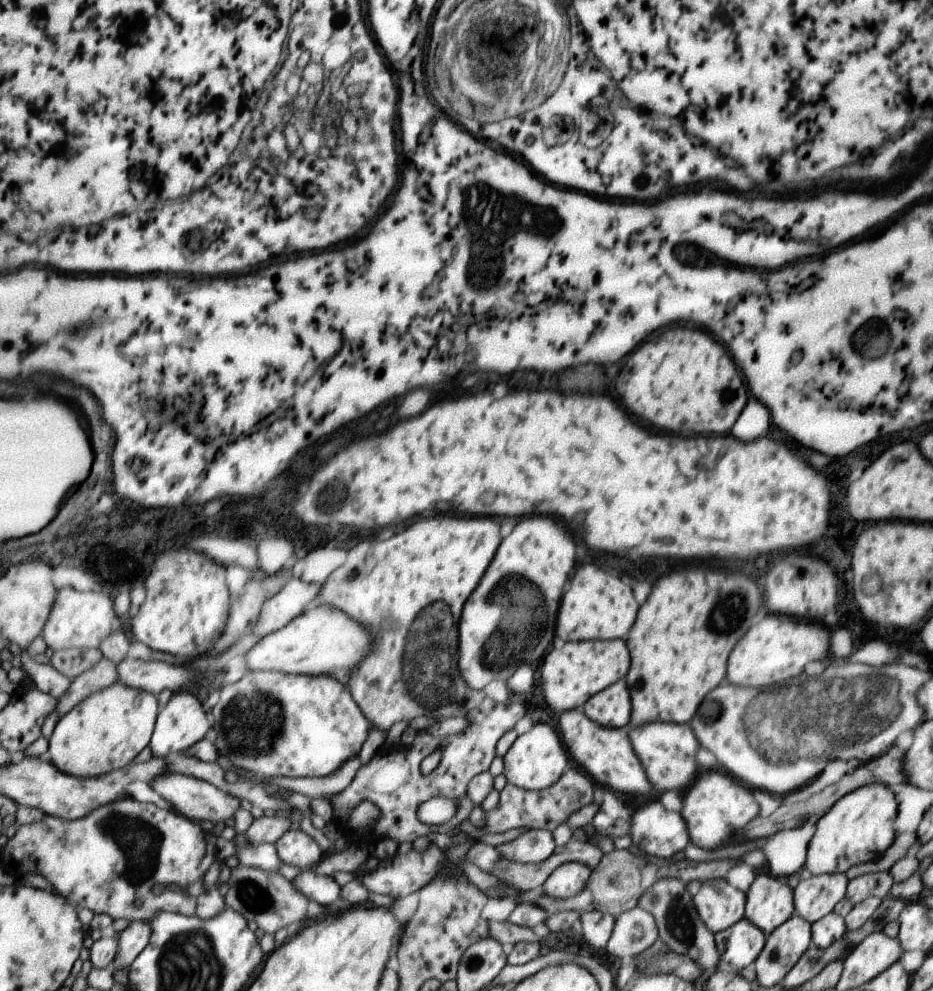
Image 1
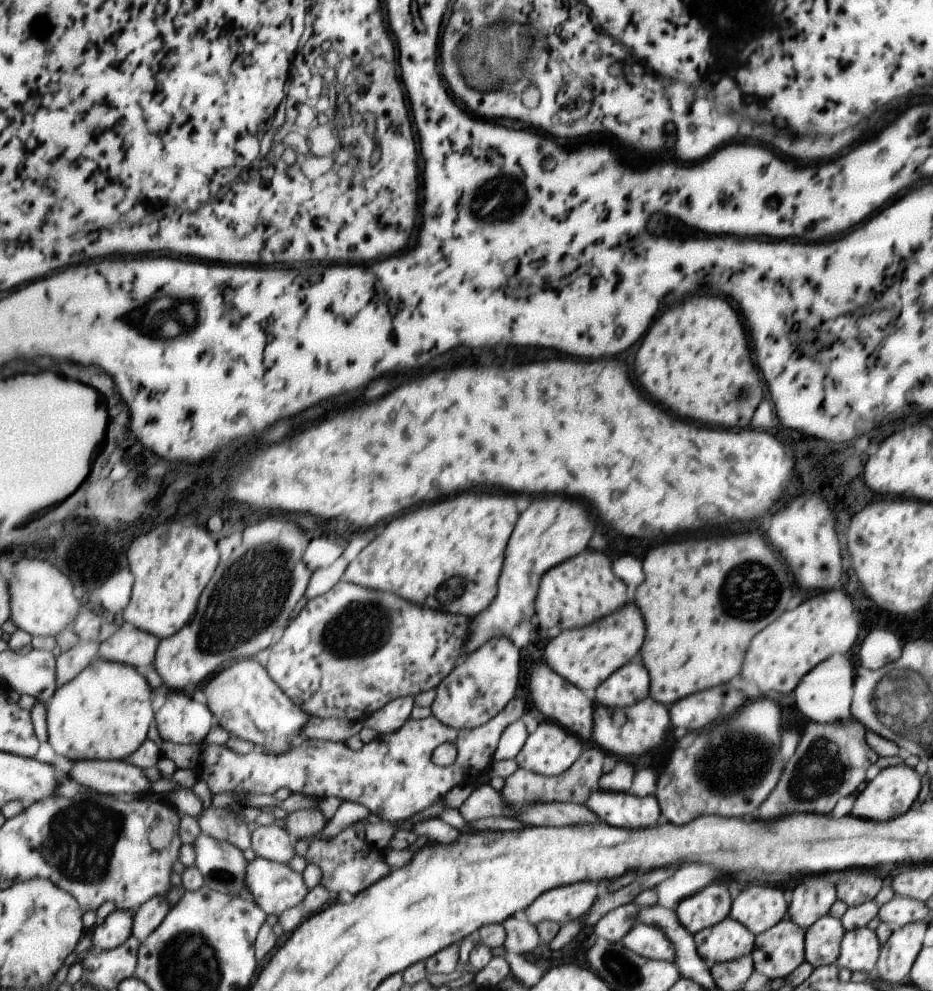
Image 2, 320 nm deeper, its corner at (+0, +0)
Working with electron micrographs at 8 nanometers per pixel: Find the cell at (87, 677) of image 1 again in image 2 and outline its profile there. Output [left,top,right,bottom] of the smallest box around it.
[98,626,161,670]

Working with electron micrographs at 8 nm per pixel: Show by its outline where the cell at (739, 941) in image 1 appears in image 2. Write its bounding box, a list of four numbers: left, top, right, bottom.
[692,918,754,965]

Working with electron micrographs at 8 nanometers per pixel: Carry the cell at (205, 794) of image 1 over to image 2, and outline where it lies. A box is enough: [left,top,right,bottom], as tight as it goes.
[67,761,150,796]

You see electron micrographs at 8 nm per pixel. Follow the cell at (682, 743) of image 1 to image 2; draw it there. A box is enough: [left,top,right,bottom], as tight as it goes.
[591,696,671,758]

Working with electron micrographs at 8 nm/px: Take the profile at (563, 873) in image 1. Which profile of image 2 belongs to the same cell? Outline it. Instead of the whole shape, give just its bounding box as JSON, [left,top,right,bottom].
[525,882,597,925]

